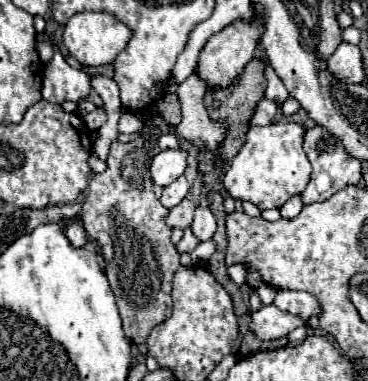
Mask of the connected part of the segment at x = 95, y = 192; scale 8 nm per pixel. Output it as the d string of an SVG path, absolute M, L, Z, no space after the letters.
M147 136L127 144L113 140L107 158L109 170L93 174L81 208L87 236L101 244L107 262L105 274L119 306L125 336L135 344L145 342L151 328L171 316L171 280L181 264L179 252L171 244L171 228L165 222L169 210L159 202L149 176L151 146Z

